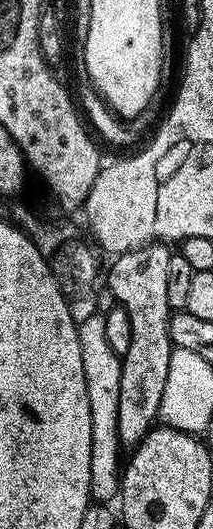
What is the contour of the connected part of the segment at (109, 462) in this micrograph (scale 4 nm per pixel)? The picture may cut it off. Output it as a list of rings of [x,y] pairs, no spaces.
[[[95,313],[78,324],[80,361],[84,361],[84,381],[88,389],[88,409],[92,413],[92,469],[90,493],[95,500],[110,501],[120,491],[120,459],[118,451],[123,448],[116,429],[116,412],[120,410],[120,377],[122,357],[112,353],[108,337],[104,337],[105,314]]]

